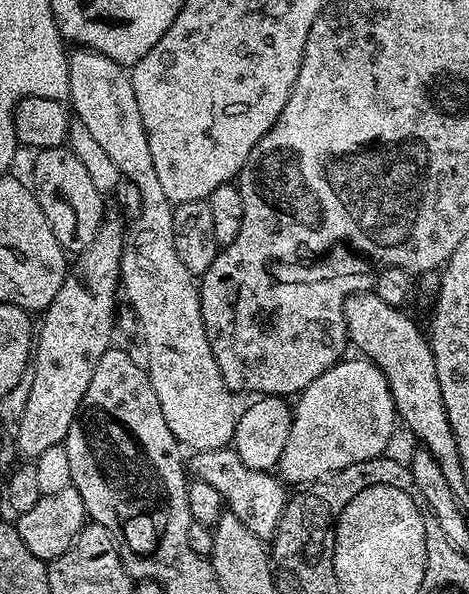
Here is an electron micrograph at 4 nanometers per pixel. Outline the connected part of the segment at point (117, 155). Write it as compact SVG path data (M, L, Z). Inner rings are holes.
M73 49L68 56L67 99L73 102L73 111L78 119L76 122L91 133L92 145L99 145L103 153L111 157L121 178L132 181L139 188L143 201L139 217L132 220L130 227L133 228L124 236L125 251L121 254L119 283L123 295L125 291L129 298L128 306L137 314L139 335L145 338L144 362L155 397L159 397L161 402L167 429L171 429L178 444L185 449L206 451L228 447L232 444L233 430L237 424L237 415L233 411L234 396L223 381L205 336L198 284L190 275L187 265L179 261L179 253L175 249L175 205L167 193L163 193L159 177L155 174L130 72L98 51Z

